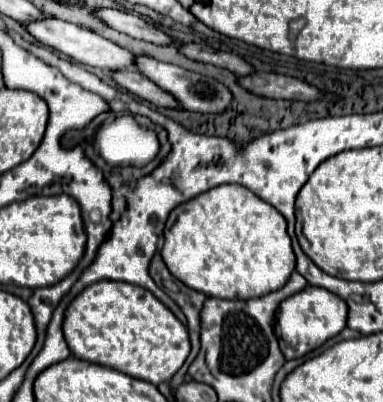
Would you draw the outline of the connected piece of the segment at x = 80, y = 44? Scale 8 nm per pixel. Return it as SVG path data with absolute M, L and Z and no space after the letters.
M41 18L41 20L29 20L29 22L21 22L21 26L43 46L49 46L65 56L69 56L71 60L79 62L79 64L87 64L87 66L95 66L95 68L103 68L103 70L119 70L119 68L133 68L133 58L135 54L127 52L125 48L119 48L115 42L91 32L91 30L83 30L77 24L59 20L59 18Z

